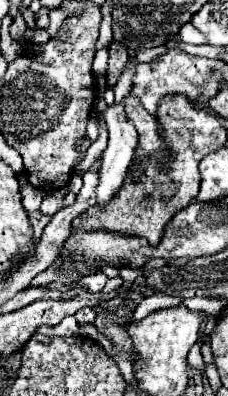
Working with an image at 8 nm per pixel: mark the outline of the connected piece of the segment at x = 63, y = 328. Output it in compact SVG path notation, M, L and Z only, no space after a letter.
M67 316L57 326L41 326L39 332L45 334L45 336L77 336L79 334L79 324L77 324L75 316Z

